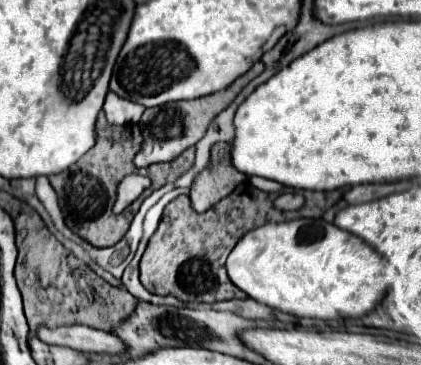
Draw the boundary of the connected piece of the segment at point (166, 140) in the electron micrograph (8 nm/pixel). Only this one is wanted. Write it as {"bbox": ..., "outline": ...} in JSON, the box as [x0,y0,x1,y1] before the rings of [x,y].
{"bbox":[135,62,263,168],"outline":[[[257,62],[245,76],[237,78],[225,90],[219,90],[215,94],[201,96],[195,100],[181,100],[181,102],[171,102],[171,104],[147,108],[141,116],[141,122],[139,122],[141,132],[143,132],[143,146],[141,146],[139,154],[135,156],[135,166],[145,168],[155,162],[171,162],[177,156],[181,156],[181,152],[185,152],[189,146],[195,146],[203,138],[203,132],[207,132],[207,126],[211,124],[211,120],[219,112],[223,112],[223,108],[227,108],[227,104],[231,104],[231,100],[261,72],[263,72],[263,62]]]}

